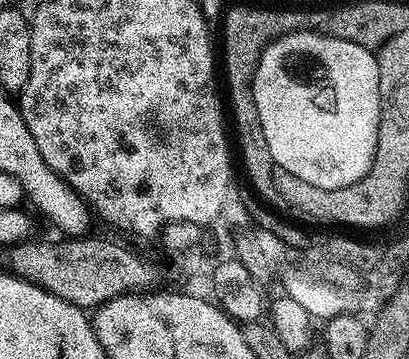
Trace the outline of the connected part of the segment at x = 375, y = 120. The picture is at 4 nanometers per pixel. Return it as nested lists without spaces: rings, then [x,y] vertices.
[[[299,30],[293,34],[282,36],[266,47],[260,57],[260,63],[256,69],[256,75],[252,81],[250,96],[254,104],[258,104],[258,120],[262,120],[262,132],[264,142],[268,146],[268,157],[279,169],[286,172],[294,172],[298,180],[306,180],[306,184],[314,184],[318,188],[333,190],[334,188],[346,188],[355,182],[361,182],[374,160],[374,152],[378,144],[380,98],[379,98],[379,64],[377,55],[367,46],[359,46],[341,38],[331,38],[328,34],[322,34],[316,30]]]

